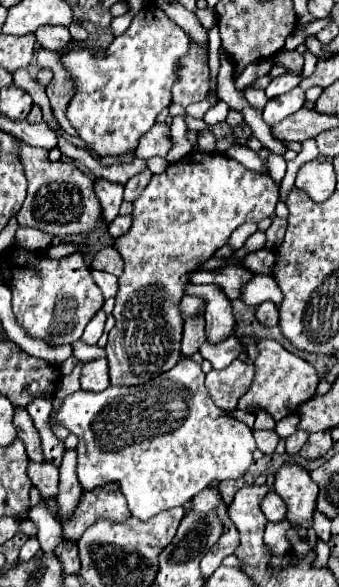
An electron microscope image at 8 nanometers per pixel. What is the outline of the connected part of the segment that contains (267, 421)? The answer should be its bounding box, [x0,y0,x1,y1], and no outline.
[253,412,276,430]

